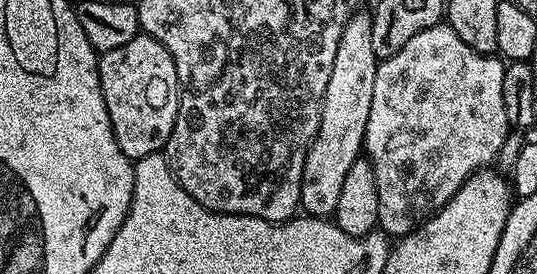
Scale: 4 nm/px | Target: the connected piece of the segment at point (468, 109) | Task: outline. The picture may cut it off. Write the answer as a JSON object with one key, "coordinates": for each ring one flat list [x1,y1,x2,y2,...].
{"coordinates":[[445,23,428,27,428,31,420,31,420,35,412,35,396,55,379,60,364,153,376,175,380,199,378,229,387,238,405,237,440,212,465,181,473,173,487,168,490,160,505,147,506,133,511,132,508,115,504,115,505,70,503,58,472,51,472,47]]}

